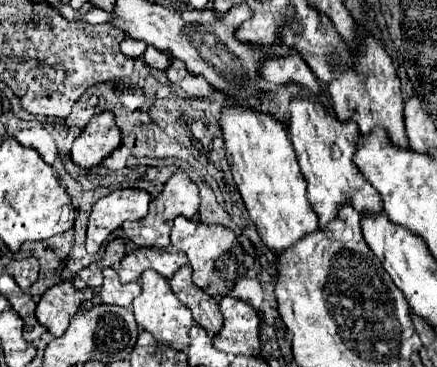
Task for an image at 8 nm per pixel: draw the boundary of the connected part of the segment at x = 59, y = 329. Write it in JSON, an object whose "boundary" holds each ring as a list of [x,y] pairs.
{"boundary":[[[63,281],[45,291],[41,301],[37,303],[35,315],[53,337],[61,337],[69,327],[69,319],[79,311],[81,301],[85,299],[87,293],[77,291],[71,281]]]}

